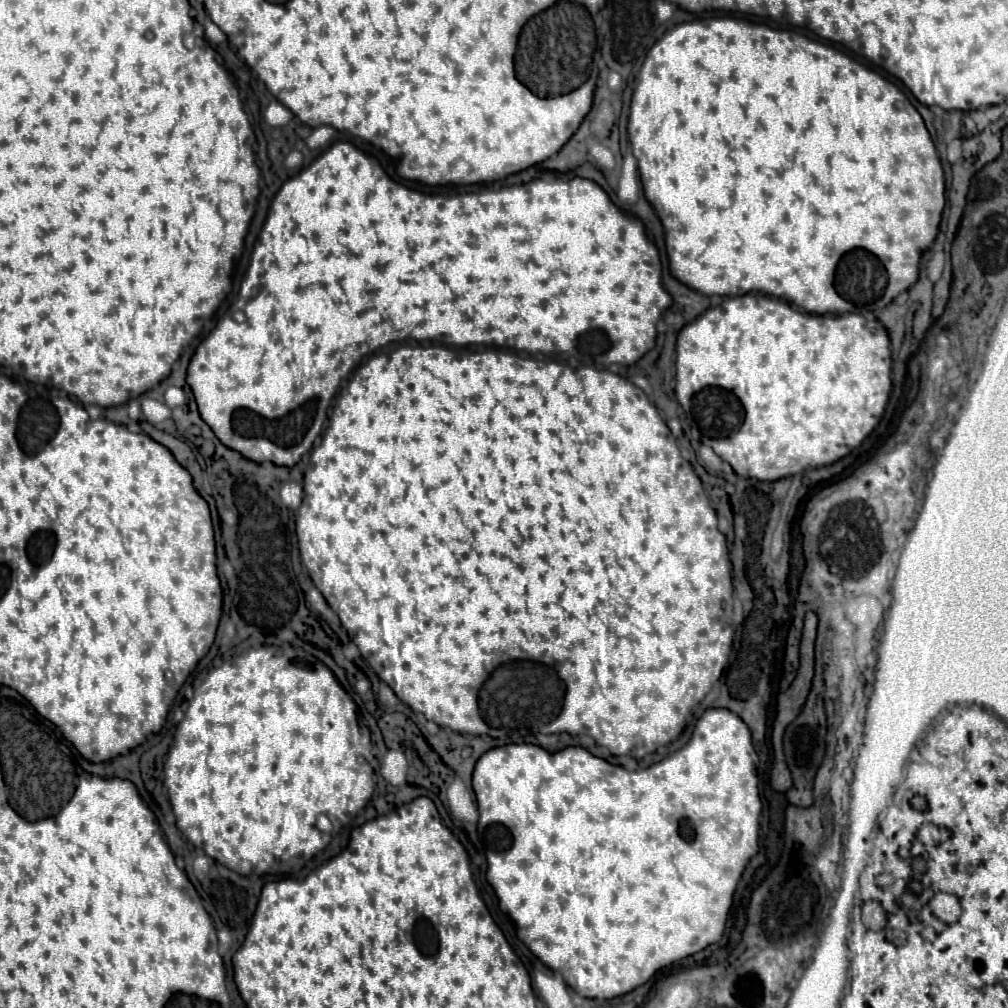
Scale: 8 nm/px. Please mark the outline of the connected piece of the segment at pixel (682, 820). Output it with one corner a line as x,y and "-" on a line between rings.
724,708
706,710
696,722
694,734
684,748
650,768
636,772
612,766
578,746
568,746
554,754
548,754
544,748
534,744
508,744
484,752
474,768
472,788
480,812
478,834
486,846
486,880
498,896
500,910
504,910
516,922
518,938
532,950
532,954
540,958
550,970
560,972
564,982
580,996
608,1000
632,992
634,988
646,984
660,968
670,966
672,962
678,962
686,956
692,956
694,952
704,950
706,946
722,938
736,884
748,860
758,852
758,818
762,804
758,794
756,766
758,756
754,752
748,726
736,714

